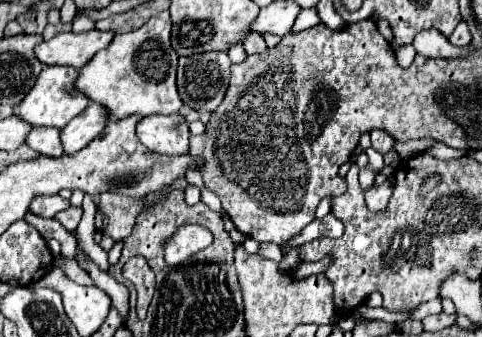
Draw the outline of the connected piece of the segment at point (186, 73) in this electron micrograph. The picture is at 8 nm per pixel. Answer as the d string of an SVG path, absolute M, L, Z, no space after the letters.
M203 52L203 54L193 54L193 56L181 56L179 58L179 68L177 68L177 90L185 106L191 106L197 112L213 112L225 98L225 90L229 88L229 66L231 60L227 52Z

